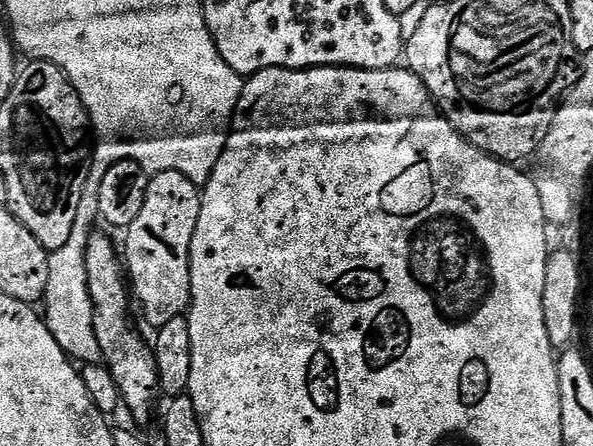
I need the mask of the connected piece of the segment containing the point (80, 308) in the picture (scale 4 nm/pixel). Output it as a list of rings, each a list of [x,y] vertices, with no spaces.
[[[90,179],[83,191],[83,203],[79,203],[79,211],[75,214],[71,239],[67,239],[64,247],[49,254],[47,291],[43,302],[45,326],[51,335],[55,335],[55,343],[59,343],[66,355],[82,366],[95,365],[102,360],[99,335],[95,333],[95,307],[87,279],[87,243],[95,232],[93,224],[98,224],[101,216],[97,184],[96,180]]]

